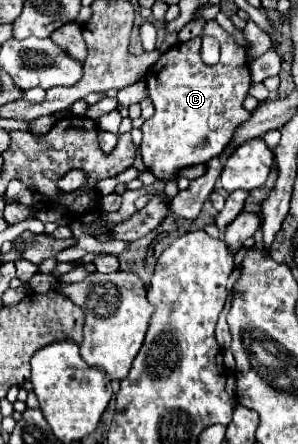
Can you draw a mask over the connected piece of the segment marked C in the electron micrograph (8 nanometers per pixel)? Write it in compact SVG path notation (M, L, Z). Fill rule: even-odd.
M217 21L205 23L203 35L167 49L147 71L147 89L155 105L155 115L141 127L143 141L139 151L145 167L153 171L157 179L171 179L181 167L207 163L217 157L229 145L235 127L249 119L249 111L243 109L249 87L251 75L245 49L239 47ZM205 35L217 37L221 45L221 59L213 67L205 65L199 55Z

